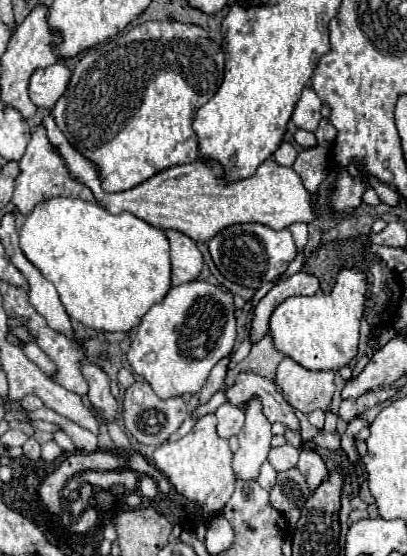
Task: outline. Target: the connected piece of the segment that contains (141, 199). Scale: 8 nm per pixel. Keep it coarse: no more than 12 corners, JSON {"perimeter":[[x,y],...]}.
{"perimeter":[[51,114],[51,144],[111,214],[209,242],[231,224],[283,230],[319,204],[267,158],[227,182],[217,160],[165,168],[107,194]]}

